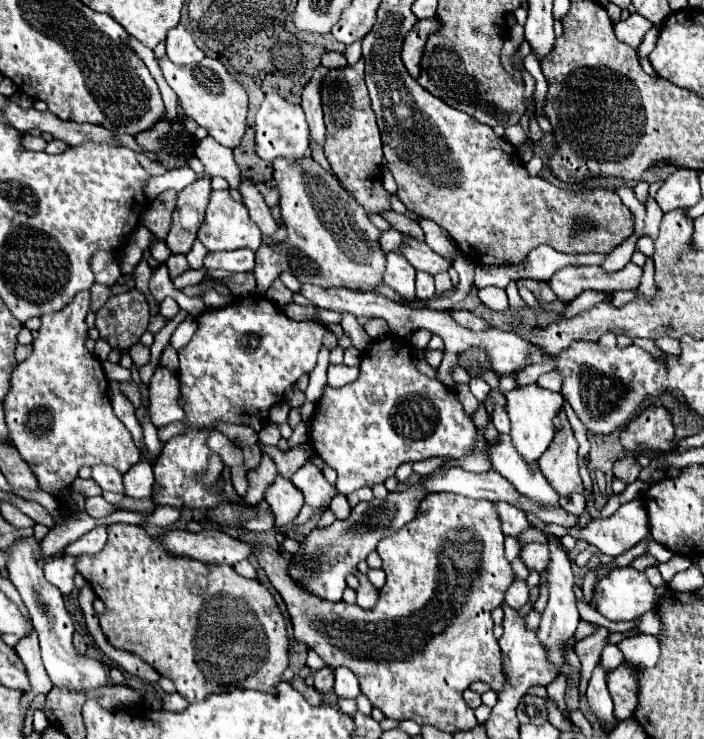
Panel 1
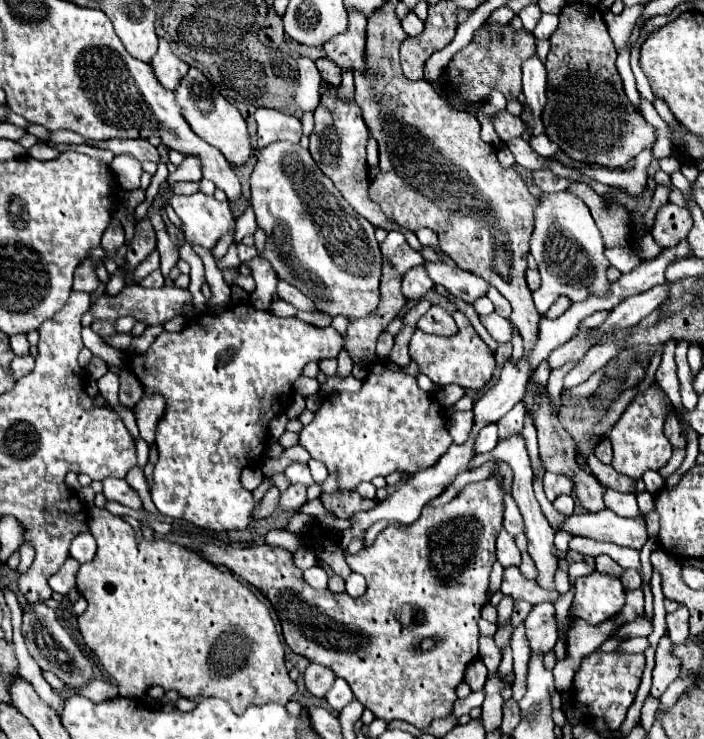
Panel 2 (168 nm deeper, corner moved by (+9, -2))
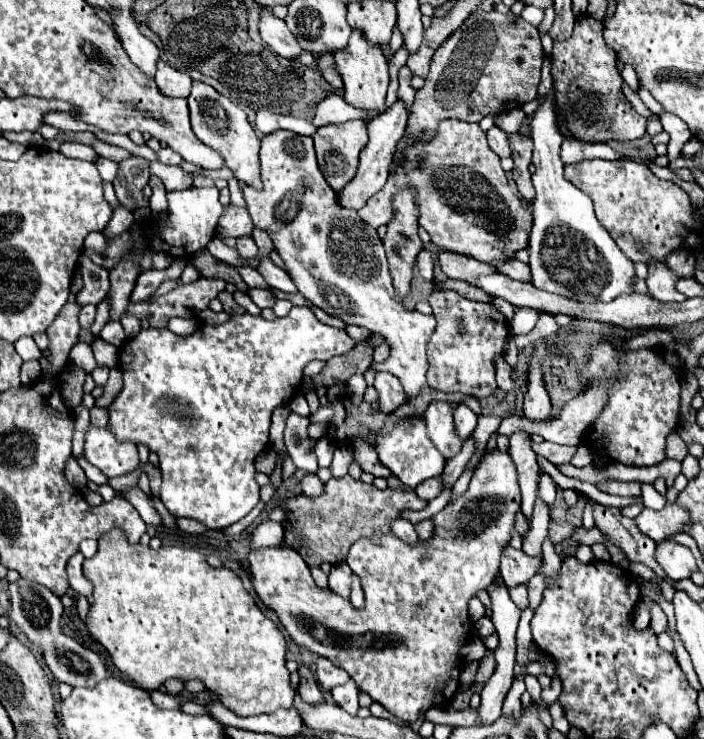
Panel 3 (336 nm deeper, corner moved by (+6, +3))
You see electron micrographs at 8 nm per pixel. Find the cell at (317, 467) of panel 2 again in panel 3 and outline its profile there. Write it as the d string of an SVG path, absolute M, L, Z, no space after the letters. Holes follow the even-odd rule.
M322 437L316 441L314 445L314 453L318 457L318 465L320 467L330 467L332 463L332 455L334 455L334 447L332 447L332 439L330 437Z

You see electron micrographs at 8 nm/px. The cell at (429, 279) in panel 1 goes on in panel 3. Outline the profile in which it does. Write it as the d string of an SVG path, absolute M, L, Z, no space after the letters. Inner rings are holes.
M418 253L416 265L418 265L418 269L420 269L420 275L422 275L426 281L432 281L432 279L434 279L434 259L432 259L430 253Z

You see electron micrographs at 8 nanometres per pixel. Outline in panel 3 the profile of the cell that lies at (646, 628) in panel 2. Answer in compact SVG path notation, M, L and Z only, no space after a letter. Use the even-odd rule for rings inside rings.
M648 601L650 605L652 605L652 629L656 631L656 633L664 633L666 631L666 625L668 625L668 619L666 619L666 615L664 615L664 611L654 603L654 601Z

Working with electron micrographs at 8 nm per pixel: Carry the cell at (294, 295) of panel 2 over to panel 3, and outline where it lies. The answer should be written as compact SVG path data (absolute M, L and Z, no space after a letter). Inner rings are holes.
M258 255L258 267L256 271L266 279L266 283L272 287L272 289L278 289L278 291L284 291L284 293L296 293L298 289L294 287L292 279L288 277L286 271L282 271L280 267L270 267L272 259L270 257L260 257Z

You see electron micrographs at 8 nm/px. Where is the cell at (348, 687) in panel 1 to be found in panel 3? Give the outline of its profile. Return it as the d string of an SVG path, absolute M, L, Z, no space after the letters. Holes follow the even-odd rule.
M350 679L348 683L344 683L344 685L340 685L340 687L334 687L332 691L332 697L334 697L334 701L344 709L344 711L348 711L350 715L356 715L358 713L358 687L356 687L356 683Z

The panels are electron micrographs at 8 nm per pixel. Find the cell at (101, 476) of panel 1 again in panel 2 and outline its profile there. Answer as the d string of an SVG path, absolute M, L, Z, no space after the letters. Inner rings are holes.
M107 478L107 480L101 480L101 484L103 484L103 494L107 500L115 500L115 502L129 506L129 508L135 508L135 510L141 508L139 496L135 494L135 490L125 480Z

